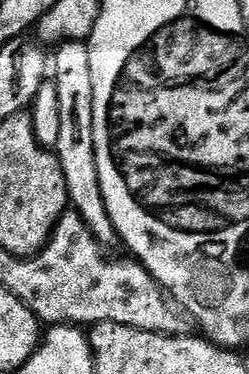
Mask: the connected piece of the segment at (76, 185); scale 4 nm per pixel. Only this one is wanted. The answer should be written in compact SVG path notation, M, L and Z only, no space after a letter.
M66 42L56 49L57 52L57 98L59 100L59 138L55 145L55 155L61 161L63 174L67 178L69 203L72 211L78 212L91 234L101 243L101 247L112 250L118 247L119 237L107 214L103 202L103 190L99 182L99 170L95 162L95 142L93 127L93 86L91 80L91 58L88 47L81 42Z

